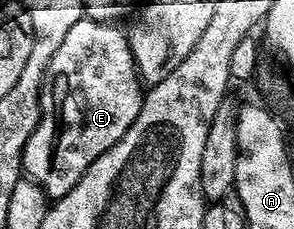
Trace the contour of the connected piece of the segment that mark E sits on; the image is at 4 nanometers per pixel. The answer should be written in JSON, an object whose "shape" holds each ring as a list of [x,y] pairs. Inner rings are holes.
{"shape":[[[88,18],[75,22],[45,71],[45,81],[41,84],[41,117],[21,155],[24,175],[37,184],[46,197],[65,196],[83,178],[95,158],[127,134],[131,122],[135,122],[139,114],[142,99],[143,81],[137,74],[128,35],[109,22]]]}

